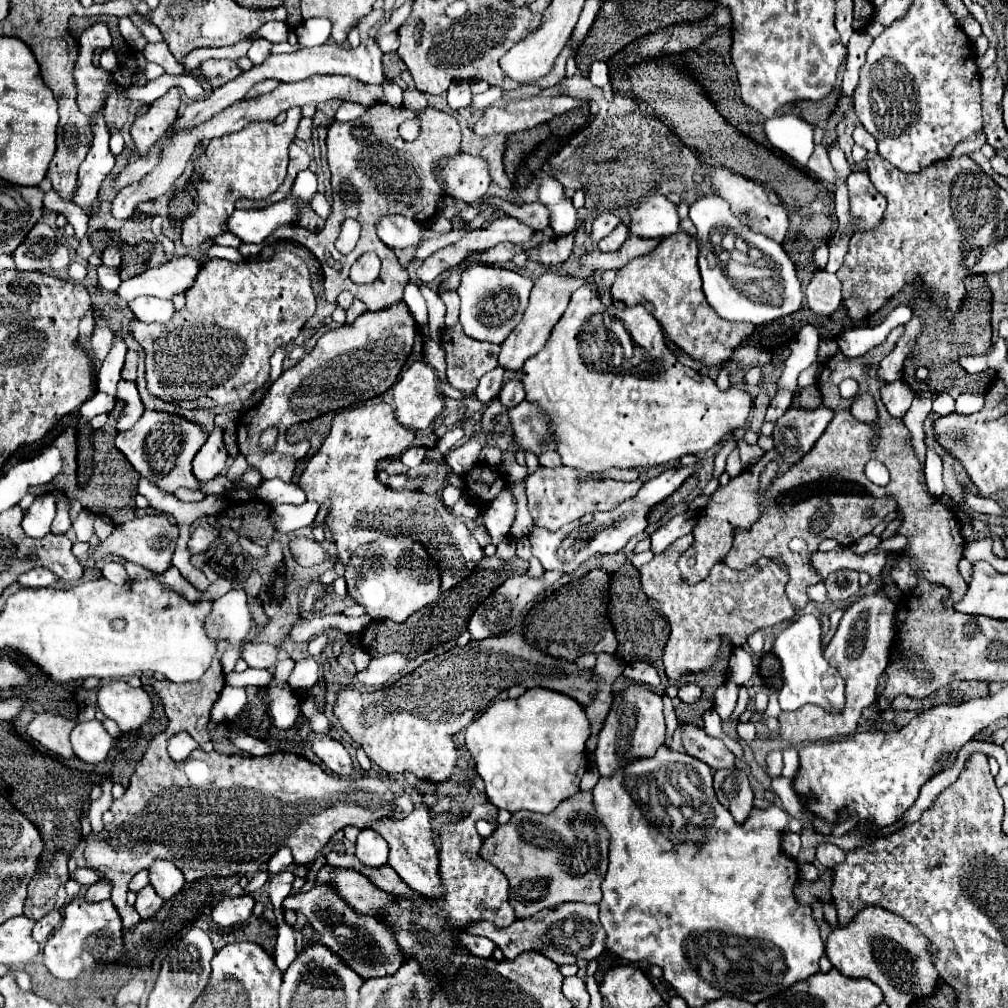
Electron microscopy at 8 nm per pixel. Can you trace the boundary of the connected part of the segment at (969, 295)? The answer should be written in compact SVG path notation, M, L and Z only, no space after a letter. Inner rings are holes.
M973 275L967 279L967 293L963 297L963 303L959 311L953 315L951 323L941 321L941 311L933 307L927 299L919 295L919 301L915 301L919 309L923 309L923 333L917 337L917 345L911 353L911 357L905 361L903 367L903 381L915 391L929 391L929 393L949 393L951 397L957 397L961 393L979 393L983 395L993 377L988 371L983 375L969 375L961 365L959 359L961 355L985 355L991 353L991 323L989 323L989 313L991 313L991 291L989 285L981 275ZM917 367L927 367L929 369L929 379L925 383L915 379L915 369Z

